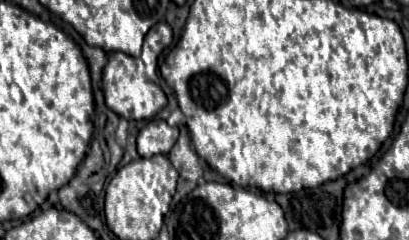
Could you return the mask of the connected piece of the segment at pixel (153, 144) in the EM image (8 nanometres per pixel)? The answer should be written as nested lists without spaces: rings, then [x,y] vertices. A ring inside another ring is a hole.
[[[163,119],[147,123],[137,137],[137,151],[141,157],[153,157],[157,153],[167,155],[179,137],[177,127],[169,127]]]

